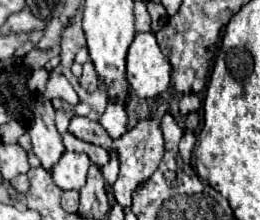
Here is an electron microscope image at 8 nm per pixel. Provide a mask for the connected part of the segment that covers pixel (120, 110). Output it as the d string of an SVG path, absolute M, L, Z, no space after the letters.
M113 97L107 99L107 109L103 111L99 123L107 129L111 137L119 137L127 131L127 109L123 103L117 103Z

